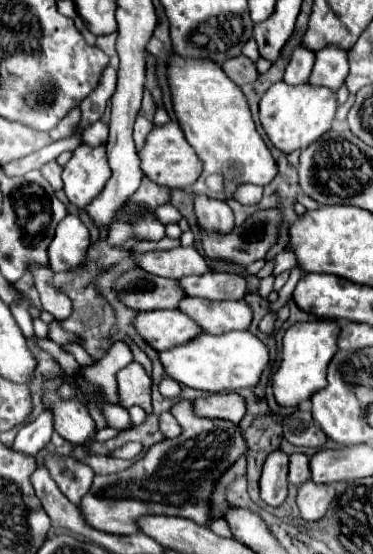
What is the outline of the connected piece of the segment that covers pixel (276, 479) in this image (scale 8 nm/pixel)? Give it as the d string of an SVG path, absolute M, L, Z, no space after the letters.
M275 449L263 465L261 499L271 507L281 505L287 497L287 461L289 461L287 453Z

